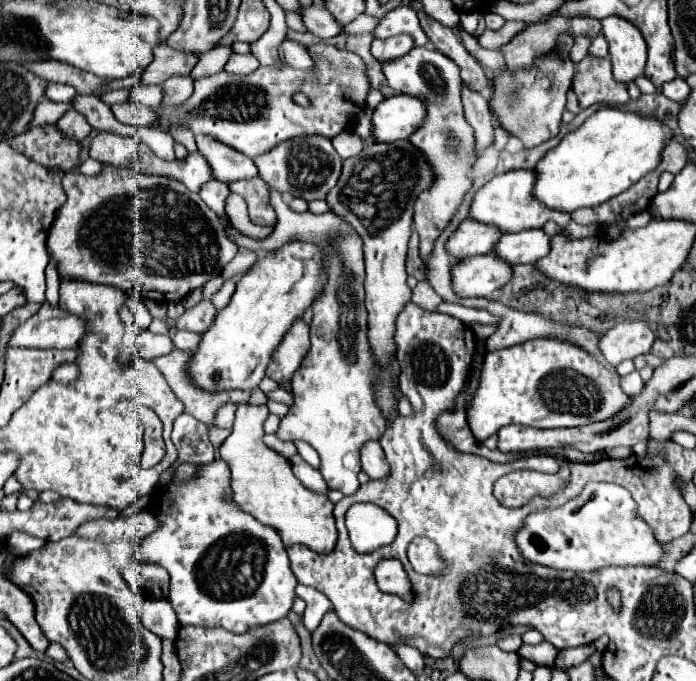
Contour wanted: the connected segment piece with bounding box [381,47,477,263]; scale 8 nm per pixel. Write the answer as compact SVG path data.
M415 47L397 61L383 61L381 67L389 81L389 87L401 93L421 97L427 103L425 123L409 137L411 145L415 145L423 153L423 157L427 157L427 163L435 167L435 185L431 185L431 189L423 191L417 197L413 213L413 227L421 239L419 255L423 263L427 263L435 241L457 213L465 193L473 187L469 171L477 161L477 153L475 153L473 129L463 117L463 105L461 105L463 81L459 77L459 67L443 53L437 53L435 49L429 47Z

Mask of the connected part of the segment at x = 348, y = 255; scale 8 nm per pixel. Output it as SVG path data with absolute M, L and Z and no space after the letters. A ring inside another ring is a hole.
M269 189L269 201L277 213L275 231L263 239L247 239L241 231L233 229L229 233L239 249L243 251L275 251L291 239L313 241L325 245L331 251L325 261L329 269L329 281L323 295L313 303L313 323L311 323L311 347L303 359L299 371L293 375L293 405L289 413L281 419L277 437L283 441L305 441L309 443L321 459L321 475L331 489L339 489L345 495L353 495L359 489L357 475L361 471L359 449L369 439L379 439L387 421L373 401L373 373L377 367L371 359L371 349L367 345L367 311L363 309L363 249L359 235L333 213L313 215L309 211L295 213L283 201L279 193Z

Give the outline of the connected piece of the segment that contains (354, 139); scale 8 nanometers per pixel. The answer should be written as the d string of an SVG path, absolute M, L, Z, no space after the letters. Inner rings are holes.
M343 131L333 139L333 147L337 149L341 159L347 159L347 157L353 157L353 155L361 153L363 141L355 131Z

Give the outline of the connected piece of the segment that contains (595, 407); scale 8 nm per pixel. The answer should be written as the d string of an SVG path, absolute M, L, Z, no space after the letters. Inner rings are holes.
M549 337L487 353L481 385L475 391L467 417L473 435L485 441L509 423L537 429L581 427L615 417L629 403L631 397L623 393L617 371L603 367L579 345Z

